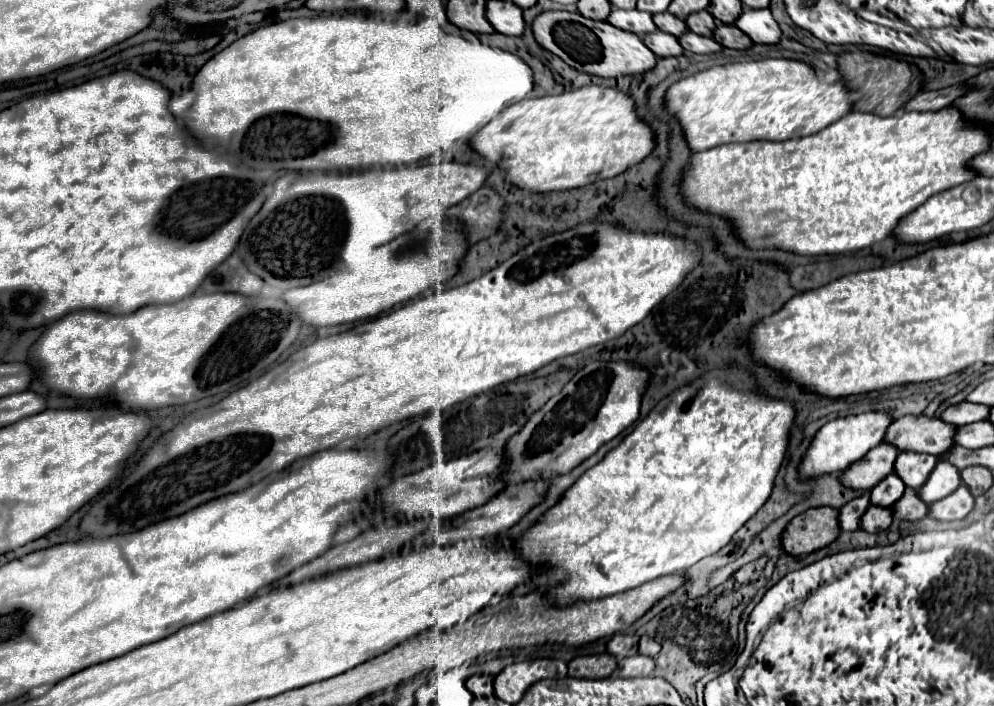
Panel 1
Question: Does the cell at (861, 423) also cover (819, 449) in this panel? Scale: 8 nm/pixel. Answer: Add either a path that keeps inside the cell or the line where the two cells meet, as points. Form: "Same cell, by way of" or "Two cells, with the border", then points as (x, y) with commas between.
Same cell, by way of (850, 443), (830, 446)

